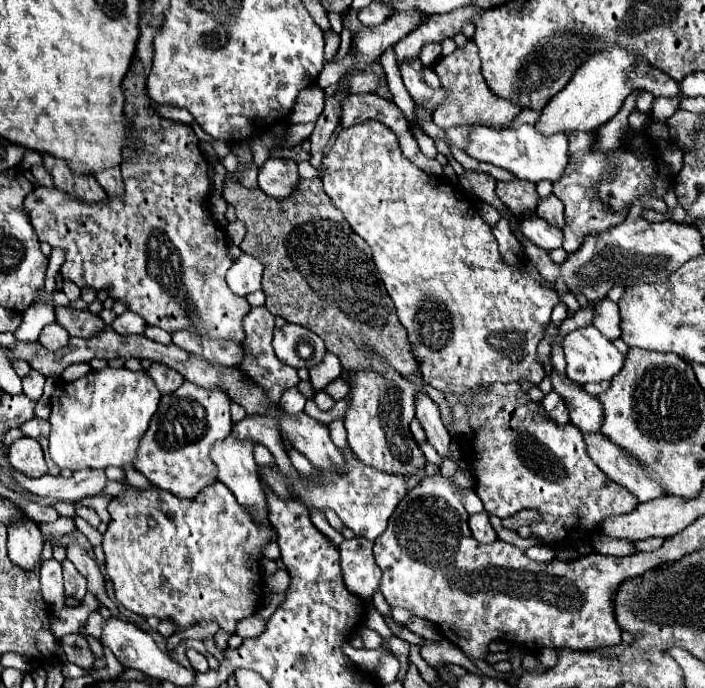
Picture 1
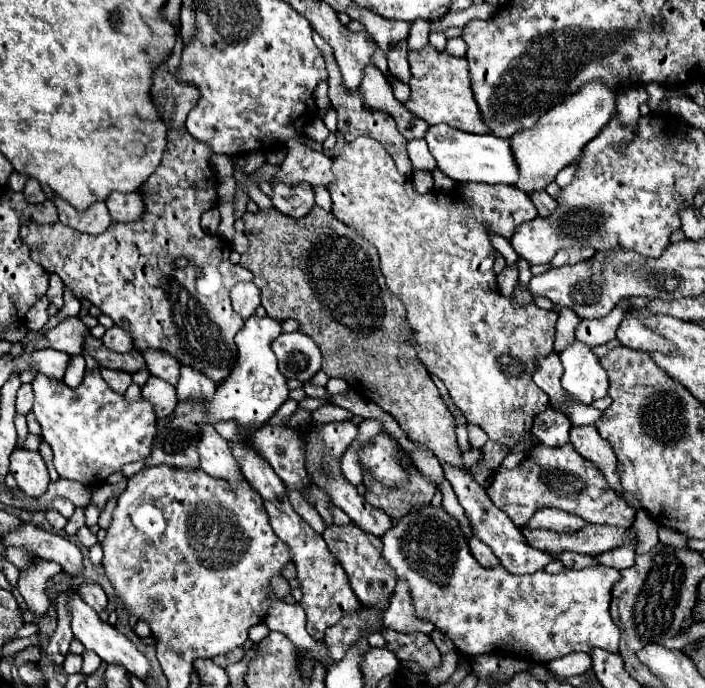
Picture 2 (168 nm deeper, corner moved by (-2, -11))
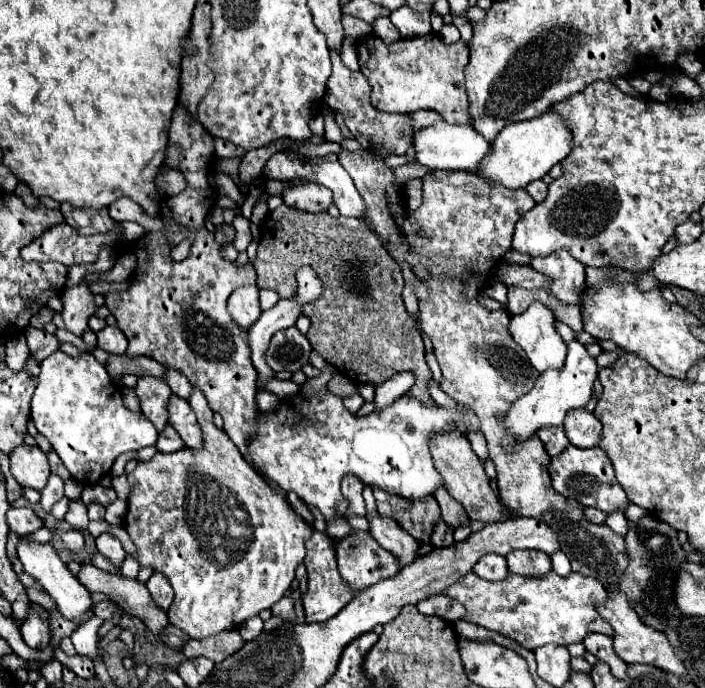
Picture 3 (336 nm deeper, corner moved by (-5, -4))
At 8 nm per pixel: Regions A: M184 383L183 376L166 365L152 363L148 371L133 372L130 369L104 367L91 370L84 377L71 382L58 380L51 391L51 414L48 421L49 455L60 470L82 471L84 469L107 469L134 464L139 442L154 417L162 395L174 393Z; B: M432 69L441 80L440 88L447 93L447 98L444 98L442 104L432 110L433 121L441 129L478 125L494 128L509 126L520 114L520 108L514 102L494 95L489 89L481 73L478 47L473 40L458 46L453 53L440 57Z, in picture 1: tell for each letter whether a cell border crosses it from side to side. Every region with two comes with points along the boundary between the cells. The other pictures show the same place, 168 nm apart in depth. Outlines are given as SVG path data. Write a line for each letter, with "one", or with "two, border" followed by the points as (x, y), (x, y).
A: two, border (146, 371), (146, 374), (162, 394)
B: one

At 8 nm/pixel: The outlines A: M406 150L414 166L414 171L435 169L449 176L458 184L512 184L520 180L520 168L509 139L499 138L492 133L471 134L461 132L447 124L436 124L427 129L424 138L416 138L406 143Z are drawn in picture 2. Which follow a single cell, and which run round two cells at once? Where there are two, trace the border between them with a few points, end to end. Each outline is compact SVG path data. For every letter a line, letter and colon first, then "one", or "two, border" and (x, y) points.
A: two, border (424, 138), (430, 153), (438, 168)

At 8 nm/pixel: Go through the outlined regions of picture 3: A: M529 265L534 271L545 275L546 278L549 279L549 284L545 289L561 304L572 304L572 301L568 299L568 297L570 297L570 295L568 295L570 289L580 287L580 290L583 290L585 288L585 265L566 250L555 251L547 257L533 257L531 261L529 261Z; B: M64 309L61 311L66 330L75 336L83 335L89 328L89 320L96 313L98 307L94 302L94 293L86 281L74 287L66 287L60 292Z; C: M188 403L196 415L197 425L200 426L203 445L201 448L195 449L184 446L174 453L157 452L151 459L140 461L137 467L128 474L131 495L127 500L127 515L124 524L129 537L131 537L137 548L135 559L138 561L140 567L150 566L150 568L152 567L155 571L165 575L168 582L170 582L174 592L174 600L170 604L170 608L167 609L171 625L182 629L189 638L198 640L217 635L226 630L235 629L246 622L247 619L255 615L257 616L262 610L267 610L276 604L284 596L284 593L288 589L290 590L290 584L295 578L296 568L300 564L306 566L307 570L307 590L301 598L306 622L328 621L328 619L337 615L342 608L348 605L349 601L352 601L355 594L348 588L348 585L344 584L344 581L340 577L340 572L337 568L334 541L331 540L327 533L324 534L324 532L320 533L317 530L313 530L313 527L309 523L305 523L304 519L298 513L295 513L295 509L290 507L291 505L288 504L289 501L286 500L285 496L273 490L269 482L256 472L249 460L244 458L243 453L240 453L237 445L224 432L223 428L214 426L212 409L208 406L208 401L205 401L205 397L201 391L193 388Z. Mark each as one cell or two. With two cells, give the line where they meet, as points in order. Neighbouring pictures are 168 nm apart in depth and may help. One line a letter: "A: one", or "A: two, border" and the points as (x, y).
A: one
B: one
C: two, border (313, 530), (304, 542), (306, 552), (303, 563)

